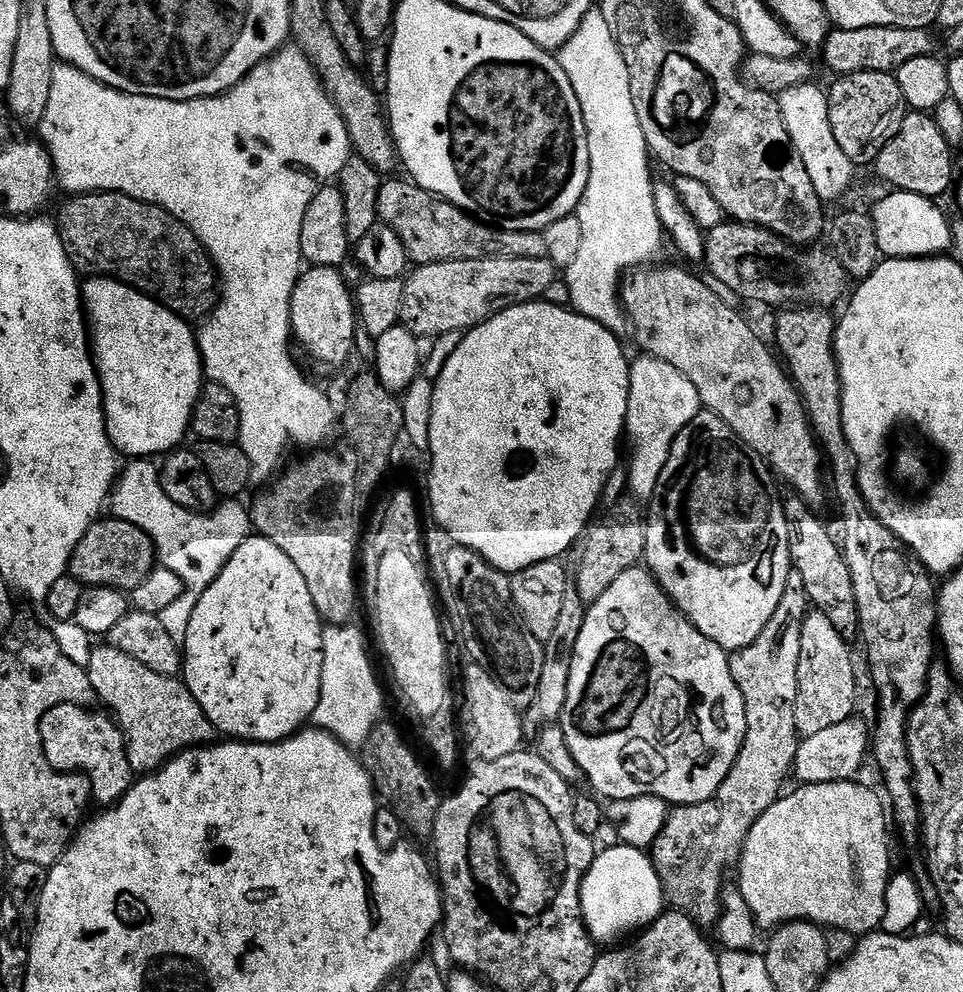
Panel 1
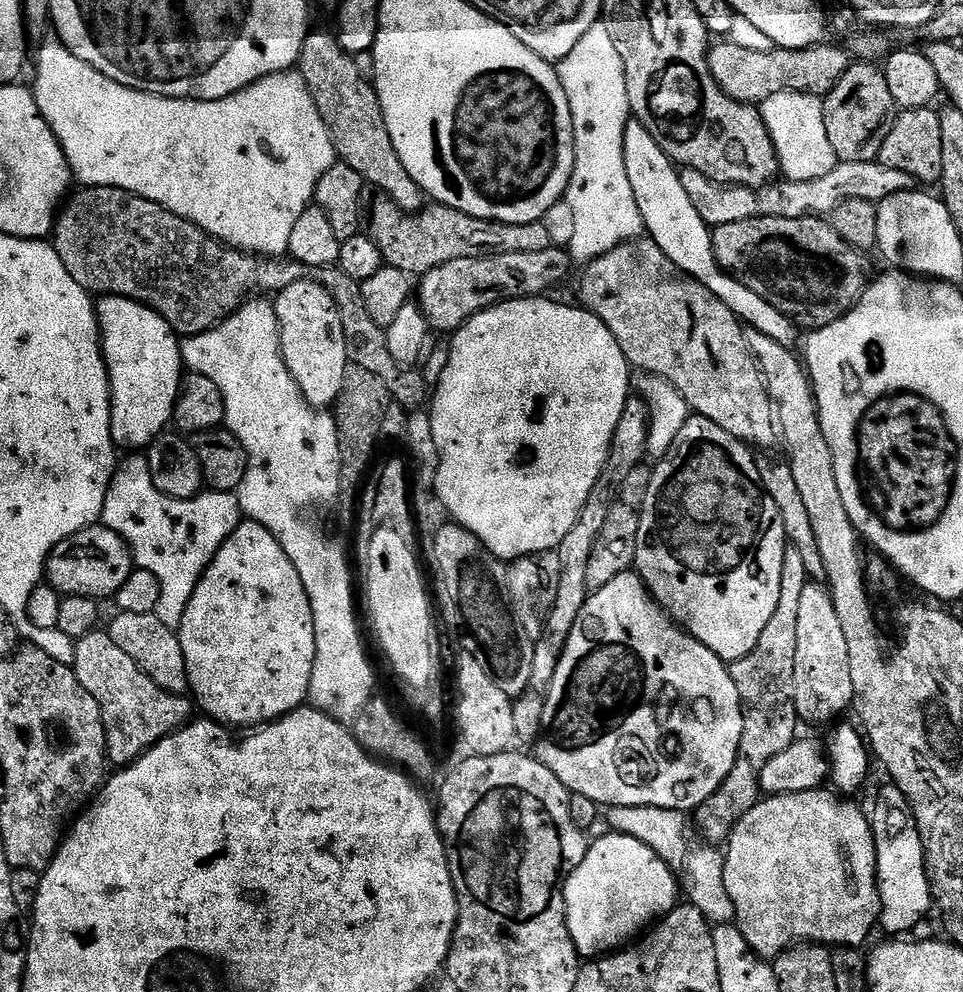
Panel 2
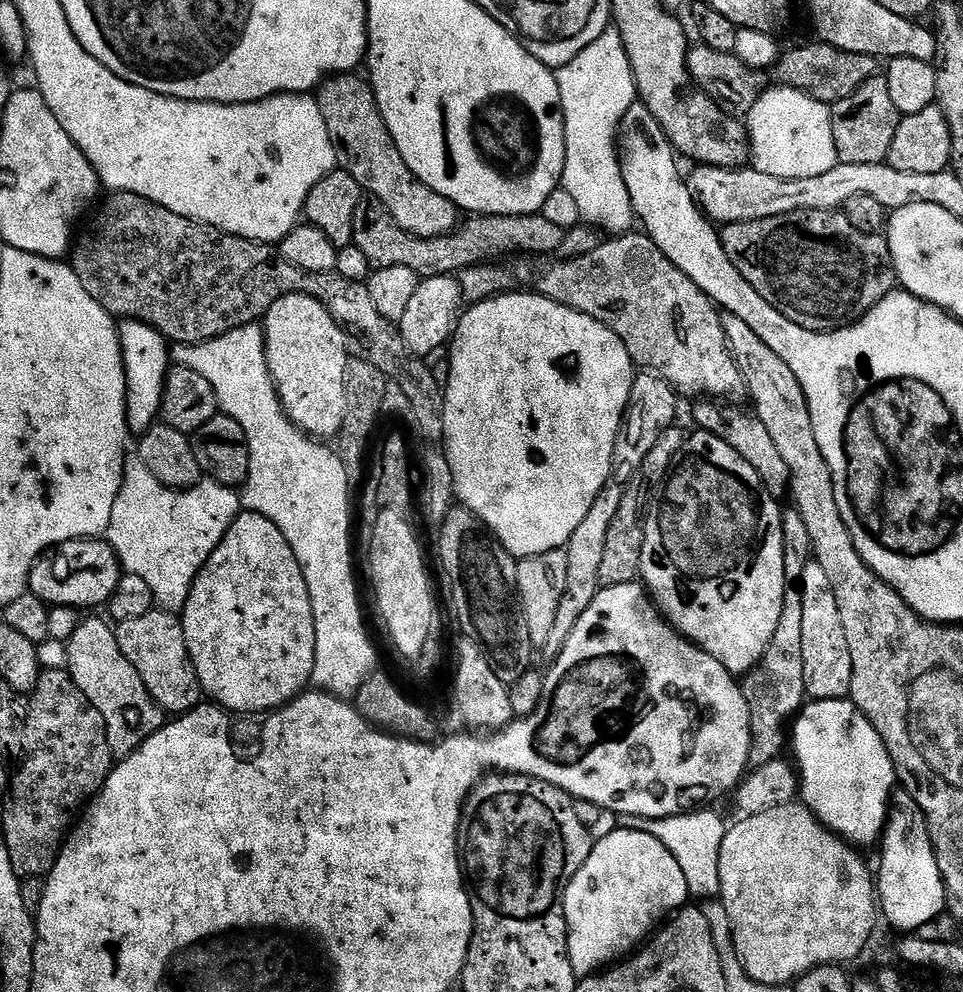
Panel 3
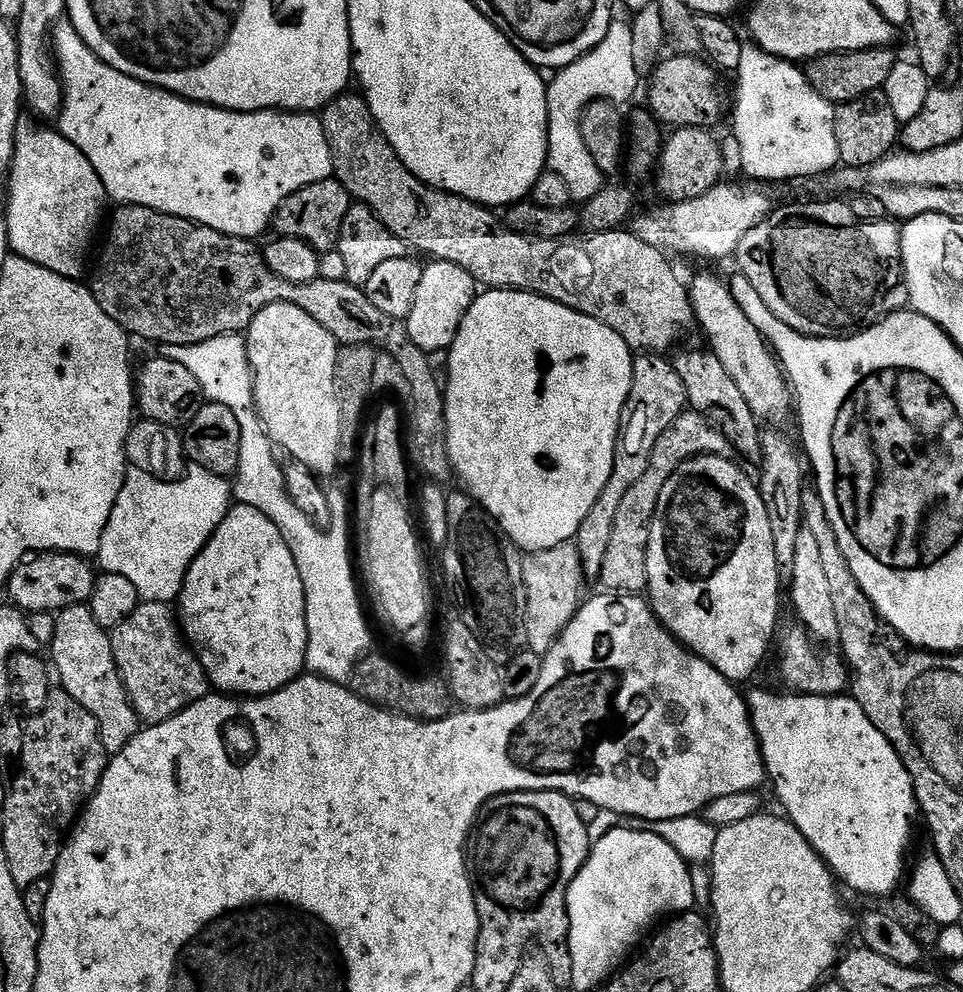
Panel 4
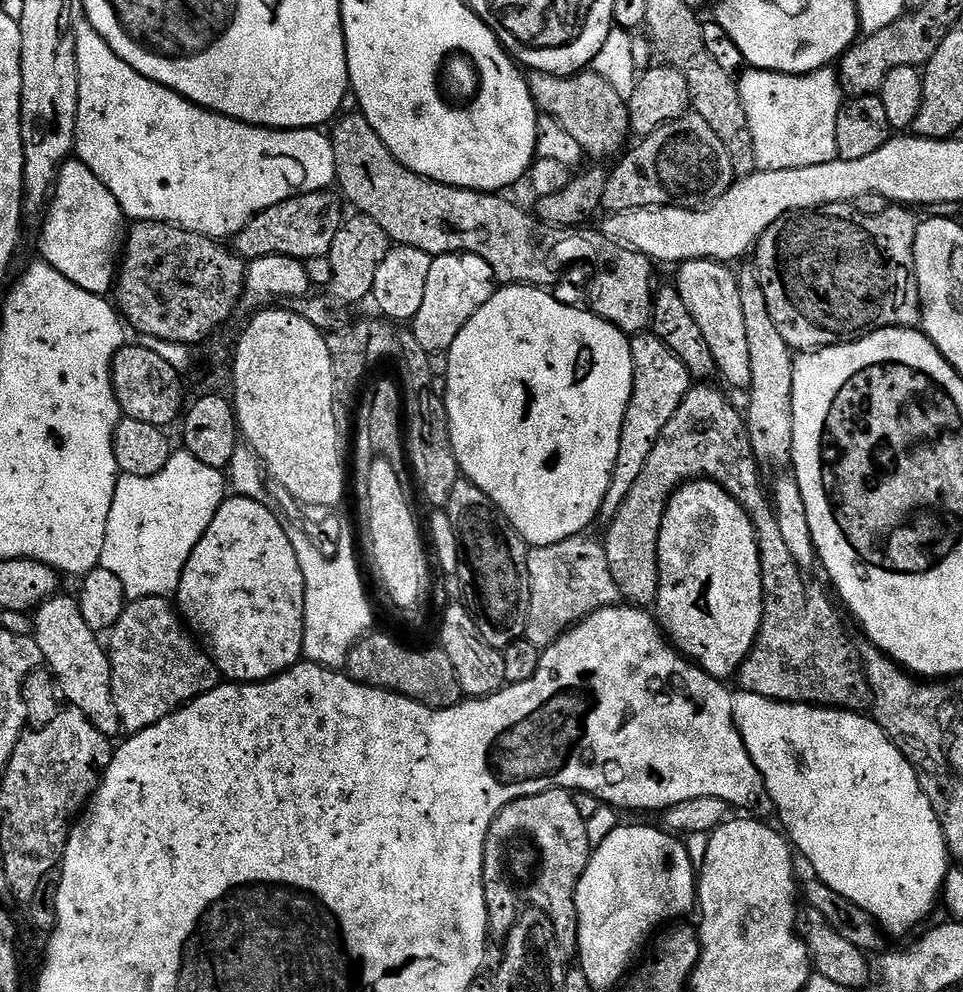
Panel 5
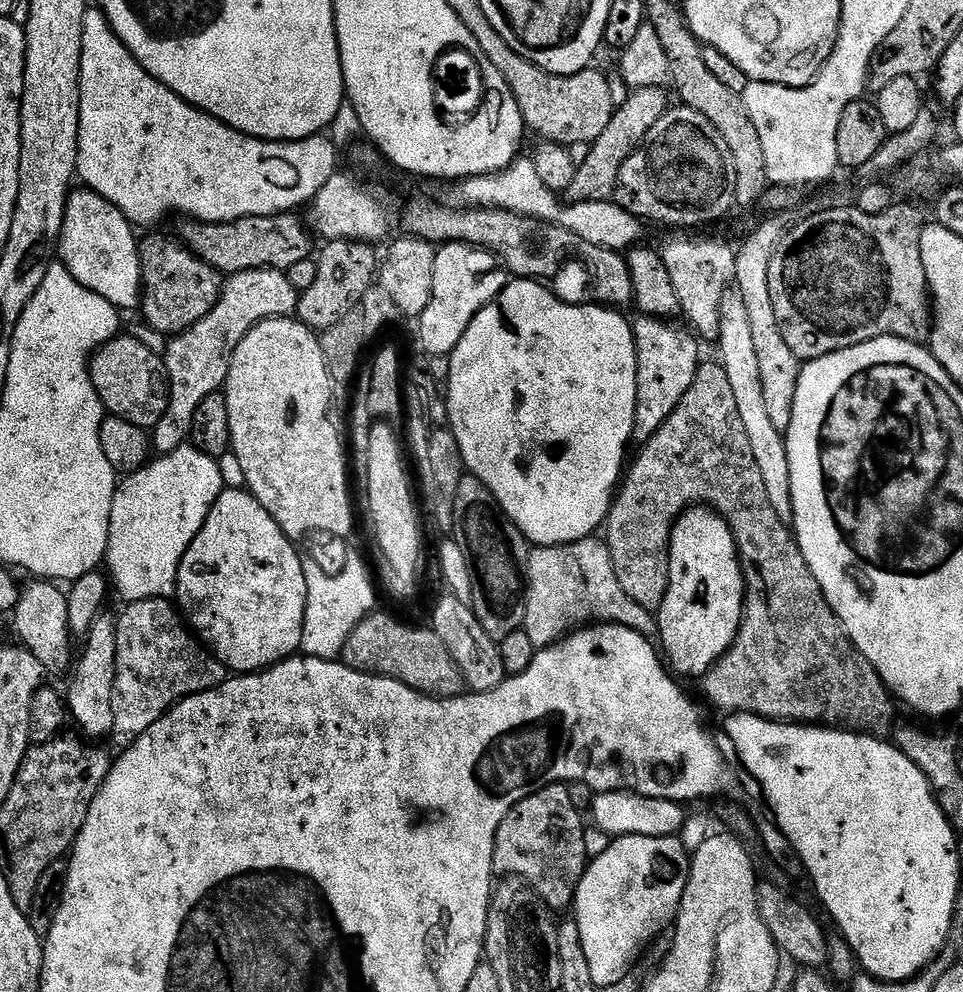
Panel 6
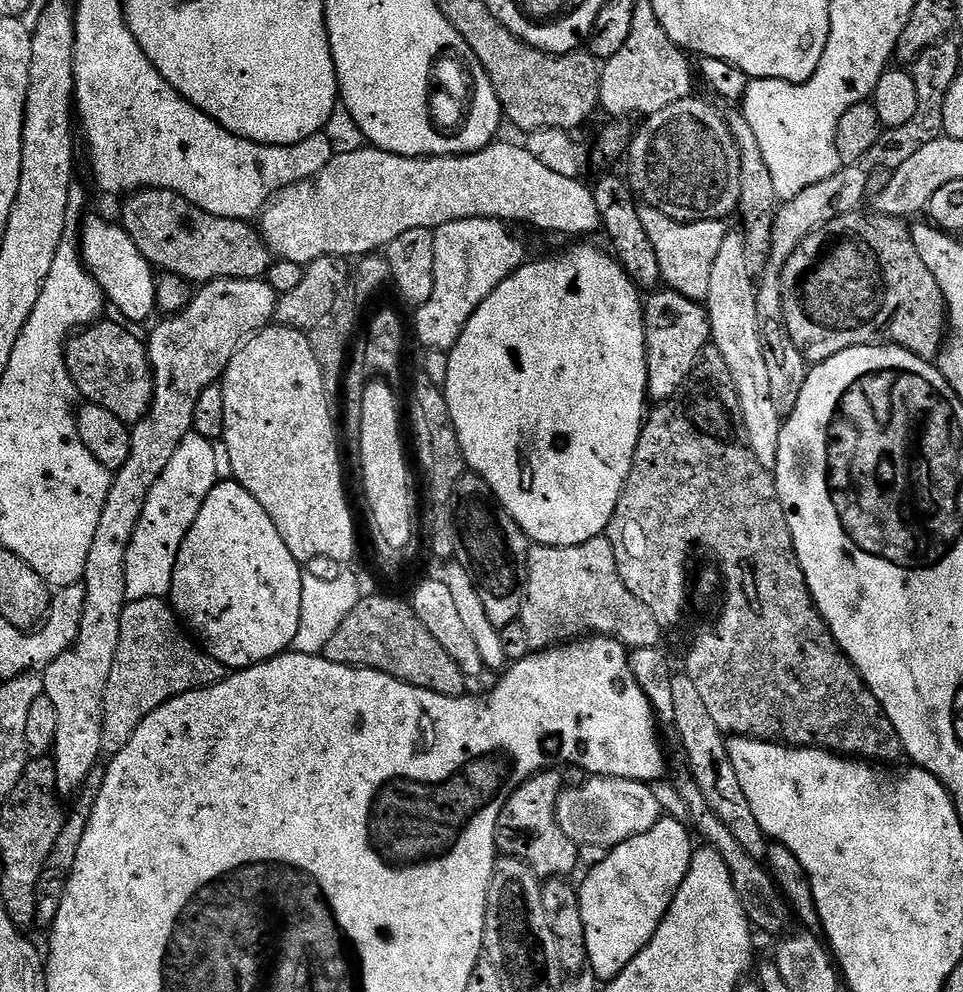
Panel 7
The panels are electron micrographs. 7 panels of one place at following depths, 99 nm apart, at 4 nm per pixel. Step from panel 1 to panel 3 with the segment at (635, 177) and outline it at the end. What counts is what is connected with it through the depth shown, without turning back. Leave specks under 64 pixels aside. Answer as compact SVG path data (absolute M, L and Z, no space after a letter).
M614 26L606 29L594 42L590 42L590 46L586 46L586 50L582 50L570 63L563 64L559 68L556 72L556 81L560 91L560 107L564 110L566 130L563 191L571 194L574 202L578 202L578 210L585 225L595 226L612 236L623 235L633 229L631 226L632 220L634 224L634 213L632 199L626 190L626 182L622 178L620 169L618 133L626 110L630 110L630 106L637 103L638 93L630 58L624 49L620 31Z

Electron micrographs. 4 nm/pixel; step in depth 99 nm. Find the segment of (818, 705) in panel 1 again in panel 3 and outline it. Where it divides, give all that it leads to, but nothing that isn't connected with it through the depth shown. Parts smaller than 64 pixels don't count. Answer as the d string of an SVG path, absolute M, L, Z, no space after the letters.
M814 558L809 560L802 578L798 581L802 594L802 666L804 667L804 691L812 700L842 700L852 694L852 663L850 646L846 646L846 629L842 626L842 614L838 614L838 601L834 599L834 586L826 570Z

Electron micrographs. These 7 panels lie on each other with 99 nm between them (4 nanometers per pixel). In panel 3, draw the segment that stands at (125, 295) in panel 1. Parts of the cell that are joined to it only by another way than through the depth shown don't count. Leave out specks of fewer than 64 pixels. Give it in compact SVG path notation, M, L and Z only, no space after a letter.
M137 320L123 321L119 329L128 383L128 426L133 433L143 434L157 423L160 416L164 386L170 371L170 363L168 364L170 344L161 332Z

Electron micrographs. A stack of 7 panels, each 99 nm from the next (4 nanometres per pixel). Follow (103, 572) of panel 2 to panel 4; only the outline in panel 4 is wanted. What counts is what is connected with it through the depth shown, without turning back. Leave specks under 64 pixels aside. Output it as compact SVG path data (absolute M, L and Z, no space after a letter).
M37 552L23 556L18 566L8 579L6 591L13 605L25 614L33 612L50 612L58 614L62 609L69 608L72 604L82 604L92 599L92 591L96 585L97 569L91 568L89 561L82 556L75 556L73 552Z

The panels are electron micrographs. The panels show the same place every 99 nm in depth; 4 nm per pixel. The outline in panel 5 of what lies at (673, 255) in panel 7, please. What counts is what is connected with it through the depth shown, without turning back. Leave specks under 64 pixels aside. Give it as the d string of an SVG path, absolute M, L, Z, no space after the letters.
M686 260L674 277L682 302L690 309L694 322L702 329L710 354L714 354L717 373L736 388L747 389L752 382L752 355L746 334L746 318L742 318L742 298L738 298L737 273L718 260Z

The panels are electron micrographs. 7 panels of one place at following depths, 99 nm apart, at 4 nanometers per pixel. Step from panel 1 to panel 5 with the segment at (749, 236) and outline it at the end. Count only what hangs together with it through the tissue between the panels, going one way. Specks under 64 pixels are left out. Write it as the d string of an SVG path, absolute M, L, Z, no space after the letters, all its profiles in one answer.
M851 203L831 204L821 208L811 208L805 212L793 212L783 216L774 226L770 226L754 245L754 267L762 282L762 294L766 294L766 306L770 306L770 318L778 326L778 334L786 338L788 347L800 352L815 352L817 348L833 348L835 344L852 344L855 340L866 338L872 332L883 328L916 328L920 319L920 287L916 281L916 263L914 262L914 242L918 216L908 206L890 206L878 217L867 217L853 208Z

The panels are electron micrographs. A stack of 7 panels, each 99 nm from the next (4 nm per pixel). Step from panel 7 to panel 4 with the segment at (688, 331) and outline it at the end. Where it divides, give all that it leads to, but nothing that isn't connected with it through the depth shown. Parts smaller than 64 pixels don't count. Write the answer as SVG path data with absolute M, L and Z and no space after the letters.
M640 354L633 359L632 385L624 412L620 416L620 437L616 439L616 457L610 482L606 482L598 502L590 506L590 514L582 518L582 526L578 526L574 537L585 577L599 577L602 561L606 559L606 550L610 547L614 517L618 515L618 506L622 506L622 498L626 498L630 486L634 486L634 482L638 482L642 474L646 474L658 438L666 434L670 422L677 420L688 407L686 386L682 386L682 378L678 378L667 355Z

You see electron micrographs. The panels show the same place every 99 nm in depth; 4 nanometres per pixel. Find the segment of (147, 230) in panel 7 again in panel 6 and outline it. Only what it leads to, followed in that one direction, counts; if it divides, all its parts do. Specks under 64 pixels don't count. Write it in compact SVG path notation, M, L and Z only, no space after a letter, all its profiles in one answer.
M279 212L277 216L247 216L230 222L202 222L188 218L183 221L178 236L193 254L202 258L202 262L221 274L245 272L251 268L286 270L294 266L294 262L302 262L313 255L313 233L298 217L296 212Z

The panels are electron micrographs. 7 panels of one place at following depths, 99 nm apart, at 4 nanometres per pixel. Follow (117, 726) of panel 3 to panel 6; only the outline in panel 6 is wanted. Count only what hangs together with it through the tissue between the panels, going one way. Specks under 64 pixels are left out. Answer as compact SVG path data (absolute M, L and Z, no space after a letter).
M39 578L28 583L32 584L20 588L20 597L10 613L12 628L17 636L15 639L32 652L38 662L42 662L45 673L67 673L74 663L74 637L68 630L68 597L65 589L59 583Z

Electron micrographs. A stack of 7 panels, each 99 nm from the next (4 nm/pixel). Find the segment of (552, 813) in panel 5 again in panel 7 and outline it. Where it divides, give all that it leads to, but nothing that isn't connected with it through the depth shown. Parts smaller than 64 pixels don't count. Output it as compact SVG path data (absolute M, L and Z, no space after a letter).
M545 770L538 775L532 776L518 790L514 790L512 797L502 806L502 814L496 823L496 846L505 856L516 856L524 860L535 870L536 875L541 878L549 877L571 877L571 872L578 868L579 847L569 838L566 830L558 824L558 798L565 789L564 780L559 770Z

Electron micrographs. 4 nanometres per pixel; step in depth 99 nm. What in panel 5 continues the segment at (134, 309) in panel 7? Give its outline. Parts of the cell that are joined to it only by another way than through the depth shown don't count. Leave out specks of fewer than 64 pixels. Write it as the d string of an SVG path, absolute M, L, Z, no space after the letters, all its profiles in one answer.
M69 158L61 164L56 174L54 195L47 201L43 216L44 233L40 236L39 259L54 266L54 270L70 278L70 282L82 286L82 290L90 290L90 294L95 296L107 297L116 283L118 261L126 239L126 217L114 194L110 194L108 187L94 174L94 170L90 170L79 158Z

